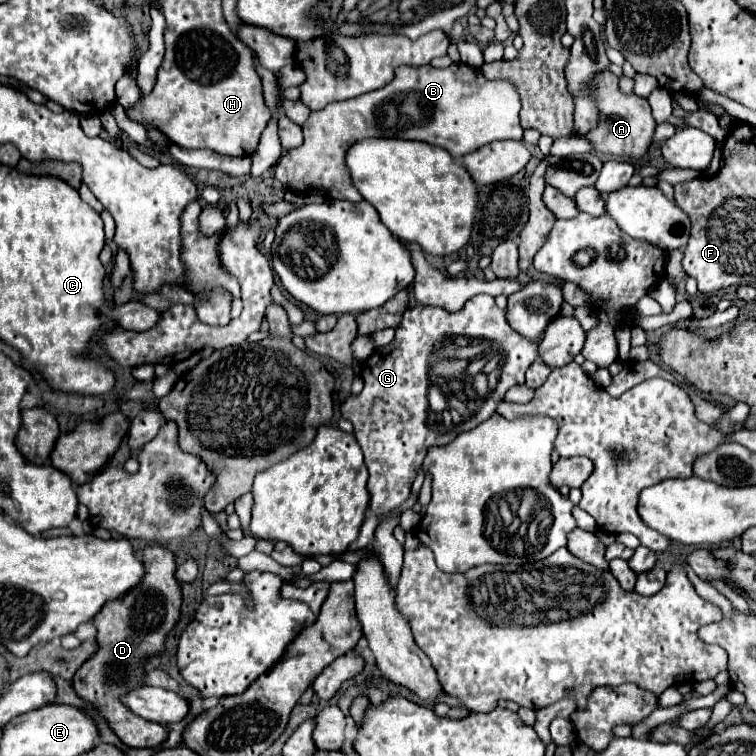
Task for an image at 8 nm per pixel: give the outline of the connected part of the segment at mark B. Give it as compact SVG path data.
M453 63L445 69L435 69L431 65L403 65L397 69L395 79L389 85L355 99L329 103L321 111L313 111L303 123L303 145L287 151L277 161L275 177L297 193L319 189L329 199L347 199L357 203L363 201L363 197L353 187L349 167L345 165L345 153L357 141L367 137L417 139L443 147L457 159L491 141L523 139L519 109L519 93L511 81L489 81L479 69L465 63Z

